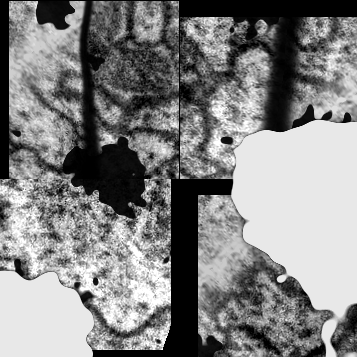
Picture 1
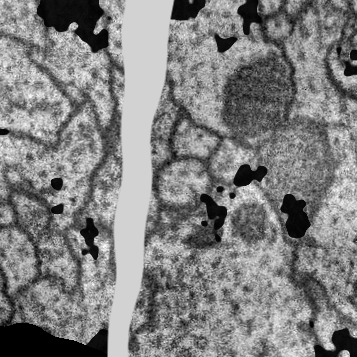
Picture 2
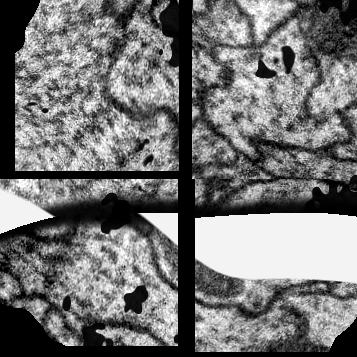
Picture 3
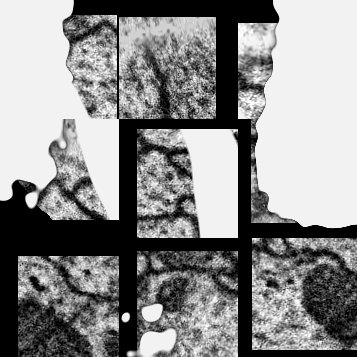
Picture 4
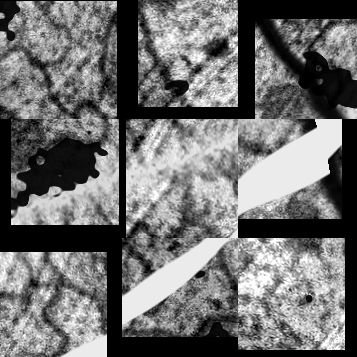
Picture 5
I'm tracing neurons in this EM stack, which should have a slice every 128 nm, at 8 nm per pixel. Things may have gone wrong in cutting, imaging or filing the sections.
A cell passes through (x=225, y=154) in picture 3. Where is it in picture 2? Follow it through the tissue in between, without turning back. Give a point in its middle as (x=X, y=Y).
(x=186, y=182)

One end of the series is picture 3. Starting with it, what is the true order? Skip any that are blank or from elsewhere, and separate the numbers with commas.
3, 5, 1, 4, 2

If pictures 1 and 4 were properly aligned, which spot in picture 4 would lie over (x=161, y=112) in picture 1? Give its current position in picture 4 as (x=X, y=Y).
(x=99, y=352)

